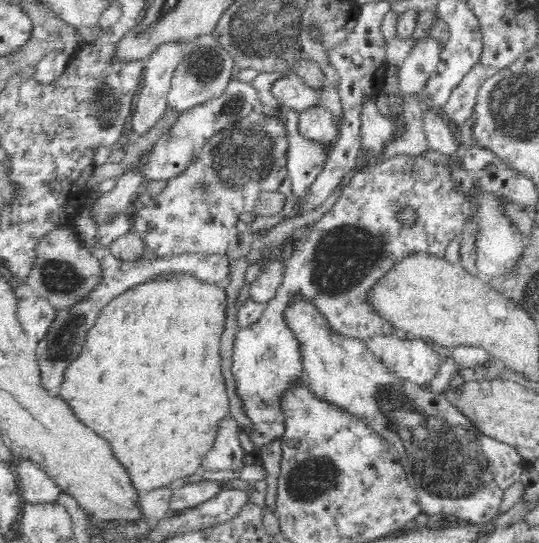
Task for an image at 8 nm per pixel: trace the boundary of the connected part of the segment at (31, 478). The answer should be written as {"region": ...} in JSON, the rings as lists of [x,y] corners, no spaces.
{"region":[[[19,459],[16,473],[20,476],[22,501],[25,505],[54,505],[60,497],[60,488],[38,466]]]}

